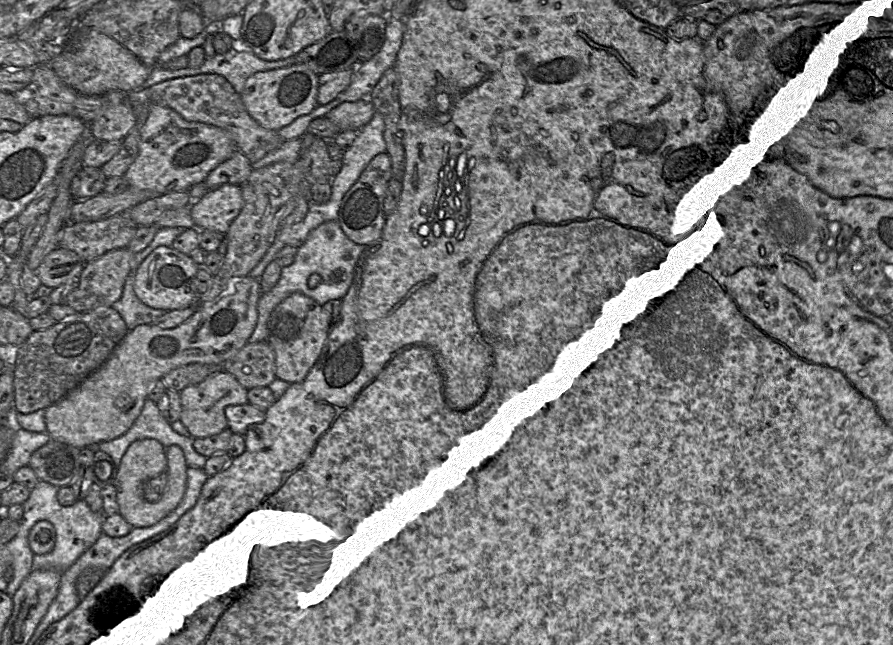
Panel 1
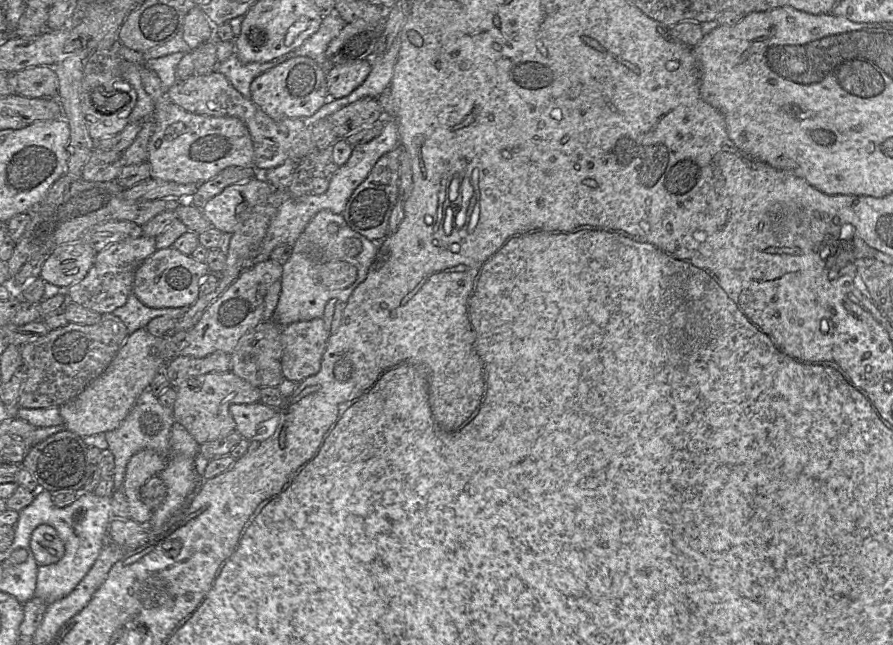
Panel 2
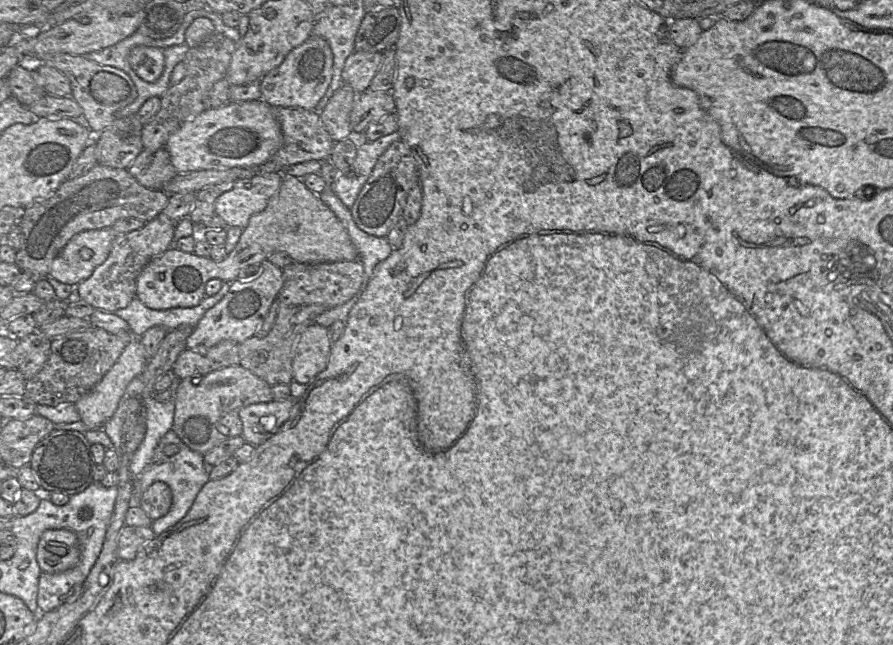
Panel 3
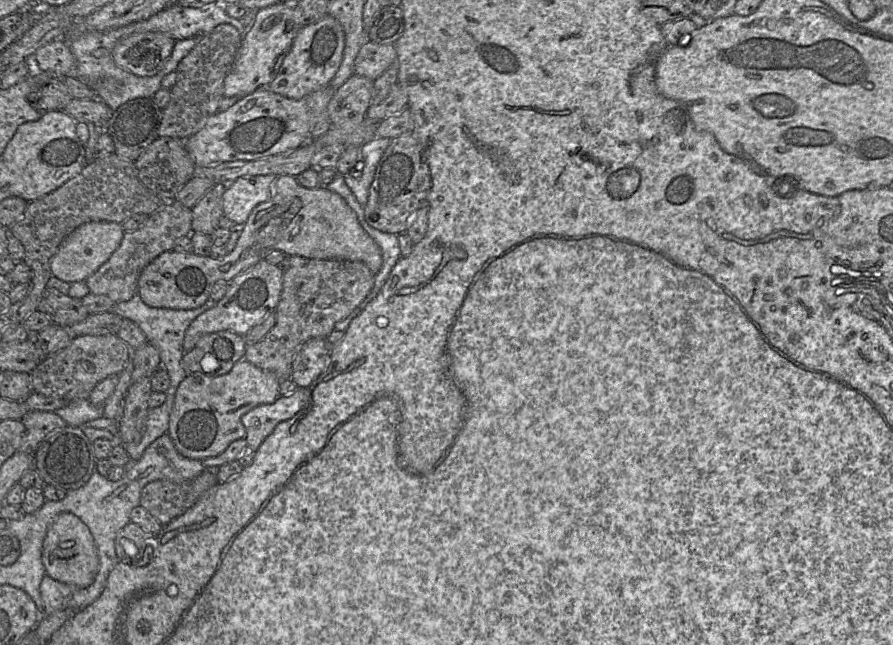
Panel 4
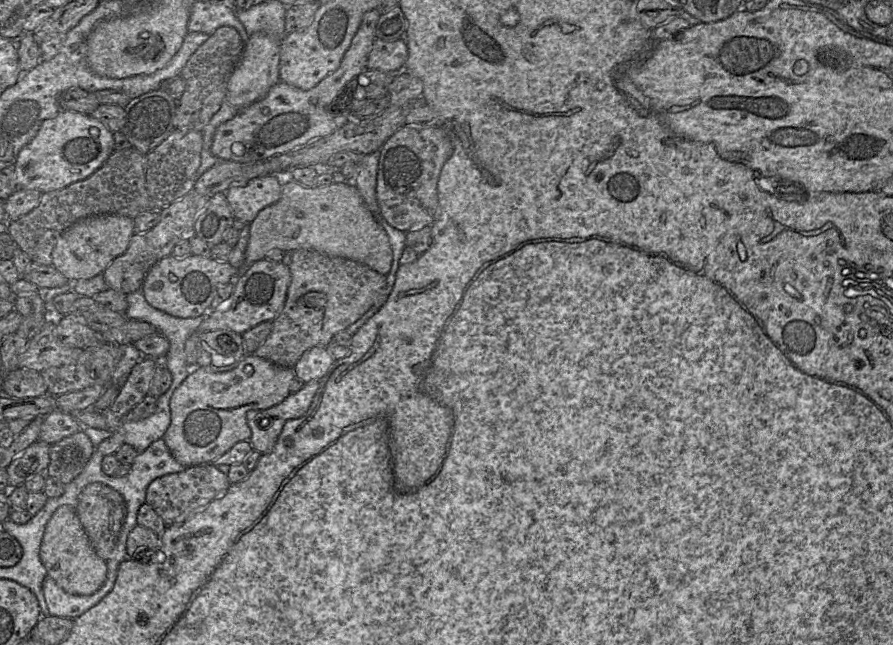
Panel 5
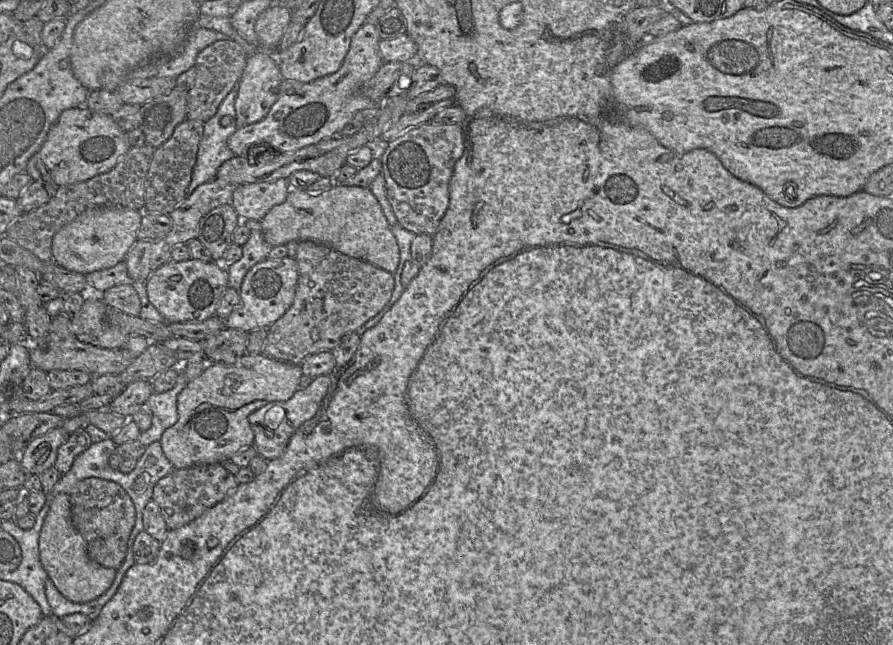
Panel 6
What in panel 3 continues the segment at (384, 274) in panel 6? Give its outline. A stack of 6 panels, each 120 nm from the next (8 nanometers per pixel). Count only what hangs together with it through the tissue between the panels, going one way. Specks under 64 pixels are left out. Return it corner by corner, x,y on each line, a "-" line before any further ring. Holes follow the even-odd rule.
338,261
317,264
292,262
285,268
285,281
278,295
279,311
265,336
253,335
239,344
239,364
270,386
289,384
292,359
301,332
322,312
340,306
360,289
364,268
360,261

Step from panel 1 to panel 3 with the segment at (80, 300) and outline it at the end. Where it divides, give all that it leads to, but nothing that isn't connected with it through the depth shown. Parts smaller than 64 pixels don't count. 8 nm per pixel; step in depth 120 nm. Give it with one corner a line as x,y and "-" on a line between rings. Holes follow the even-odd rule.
160,212
155,218
145,222
142,228
117,234
106,260
86,280
75,286
80,299
104,312
125,308
136,297
137,278
144,266
173,245
176,223
177,221

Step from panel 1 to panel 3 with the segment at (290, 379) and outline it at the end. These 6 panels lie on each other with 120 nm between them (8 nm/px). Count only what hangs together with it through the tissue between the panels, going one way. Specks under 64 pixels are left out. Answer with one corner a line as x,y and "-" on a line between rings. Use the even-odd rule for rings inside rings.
312,323
300,334
292,359
293,381
307,385
328,362
331,341
328,329

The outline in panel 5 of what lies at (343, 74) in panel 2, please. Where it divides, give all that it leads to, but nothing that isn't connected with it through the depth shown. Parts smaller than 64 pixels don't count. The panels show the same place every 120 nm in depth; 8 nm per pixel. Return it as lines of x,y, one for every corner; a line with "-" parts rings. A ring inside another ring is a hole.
375,39
368,54
366,69
399,73
404,68
407,56
404,39
390,42

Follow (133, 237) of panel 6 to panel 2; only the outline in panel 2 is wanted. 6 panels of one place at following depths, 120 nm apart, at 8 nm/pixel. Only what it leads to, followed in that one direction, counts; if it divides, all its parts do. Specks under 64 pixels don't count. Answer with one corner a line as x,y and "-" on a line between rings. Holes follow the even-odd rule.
84,242
61,245
48,256
39,278
45,283
69,288
87,275
96,254
97,252

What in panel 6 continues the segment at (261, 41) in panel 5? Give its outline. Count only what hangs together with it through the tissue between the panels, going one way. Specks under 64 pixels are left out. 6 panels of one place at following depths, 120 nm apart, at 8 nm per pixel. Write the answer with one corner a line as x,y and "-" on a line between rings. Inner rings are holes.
257,49
248,56
239,80
239,90
235,99
237,129
261,121
279,97
283,82
275,53

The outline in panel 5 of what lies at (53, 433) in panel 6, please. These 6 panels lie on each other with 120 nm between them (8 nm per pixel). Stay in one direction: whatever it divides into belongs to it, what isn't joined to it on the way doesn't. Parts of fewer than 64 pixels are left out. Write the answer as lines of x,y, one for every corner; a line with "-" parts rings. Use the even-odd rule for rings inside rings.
37,440
16,456
6,468
9,489
23,485
23,483
35,474
44,474
50,462
50,444

